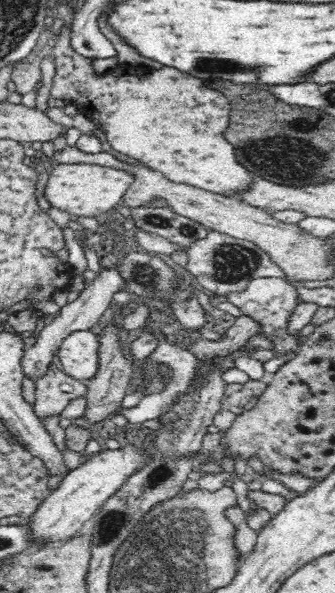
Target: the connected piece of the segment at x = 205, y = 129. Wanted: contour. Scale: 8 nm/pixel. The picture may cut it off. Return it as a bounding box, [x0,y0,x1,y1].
[50,27,255,201]

